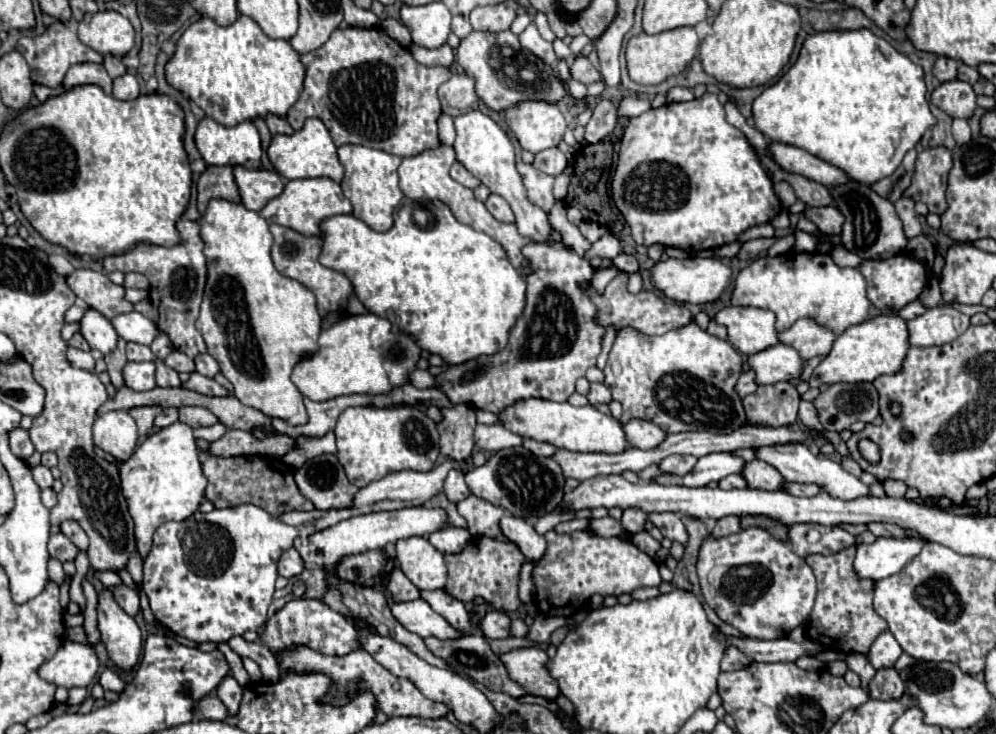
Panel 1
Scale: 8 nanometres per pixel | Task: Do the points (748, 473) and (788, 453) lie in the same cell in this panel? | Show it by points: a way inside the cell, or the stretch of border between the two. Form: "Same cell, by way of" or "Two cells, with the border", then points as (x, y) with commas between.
Two cells, with the border (756, 459), (773, 466), (786, 481)

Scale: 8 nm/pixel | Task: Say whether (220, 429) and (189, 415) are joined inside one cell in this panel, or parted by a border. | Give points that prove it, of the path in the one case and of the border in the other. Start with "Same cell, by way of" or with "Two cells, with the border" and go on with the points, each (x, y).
Two cells, with the border (194, 429), (197, 429), (199, 427), (213, 426), (214, 424), (220, 422)

